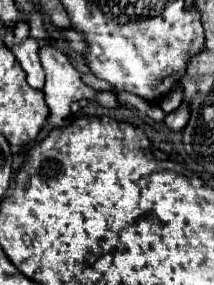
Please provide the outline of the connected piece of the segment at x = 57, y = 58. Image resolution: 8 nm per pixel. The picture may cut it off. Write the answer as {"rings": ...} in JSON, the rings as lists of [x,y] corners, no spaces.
{"rings":[[[45,47],[39,51],[41,55],[41,63],[43,63],[43,69],[47,73],[47,81],[45,81],[45,89],[43,89],[43,95],[45,95],[45,103],[49,107],[49,117],[47,117],[47,123],[49,127],[47,129],[63,129],[67,123],[69,123],[69,113],[71,113],[71,103],[73,101],[79,101],[79,99],[87,99],[87,101],[97,101],[99,105],[103,107],[115,107],[117,105],[117,97],[113,93],[107,93],[107,91],[101,91],[101,93],[95,93],[95,89],[87,87],[83,81],[81,81],[81,75],[77,73],[77,69],[69,63],[69,59],[55,47]]]}

